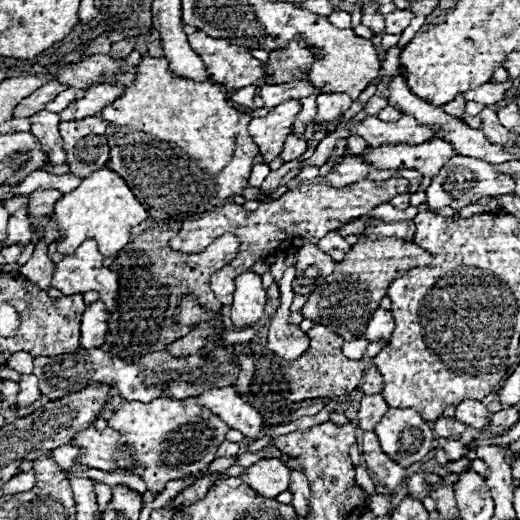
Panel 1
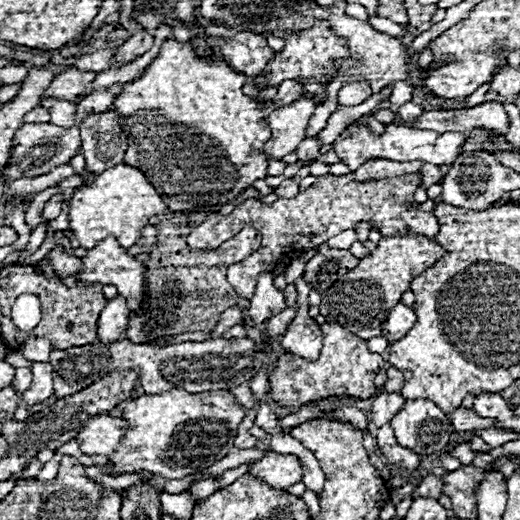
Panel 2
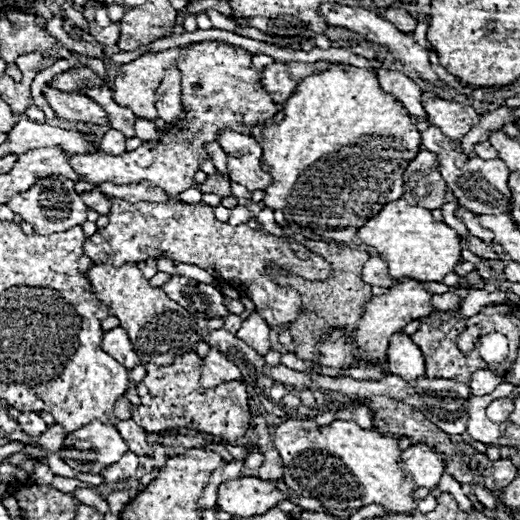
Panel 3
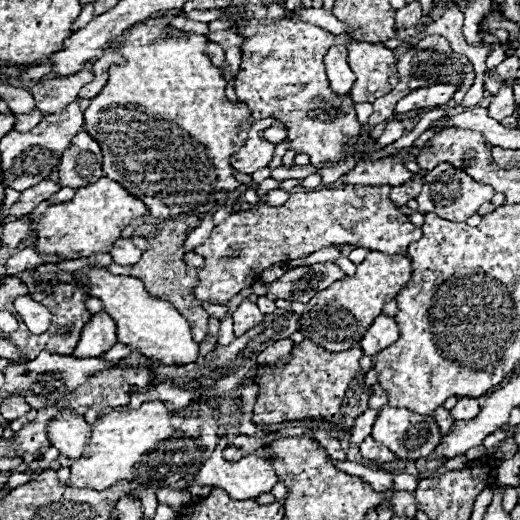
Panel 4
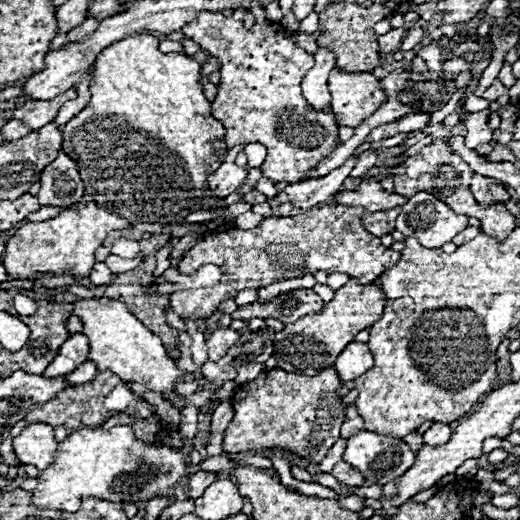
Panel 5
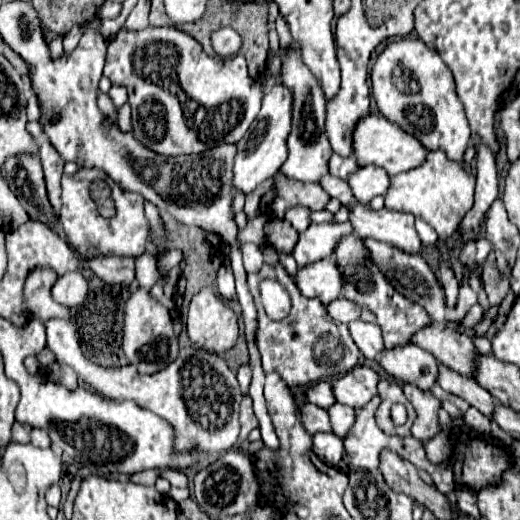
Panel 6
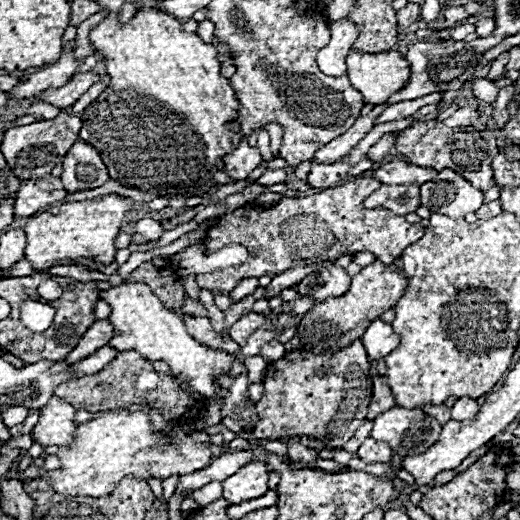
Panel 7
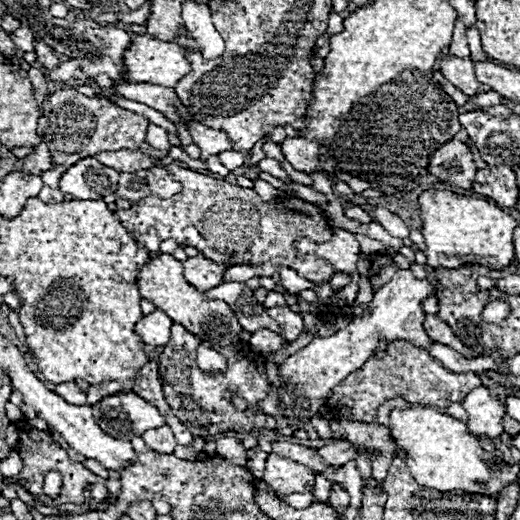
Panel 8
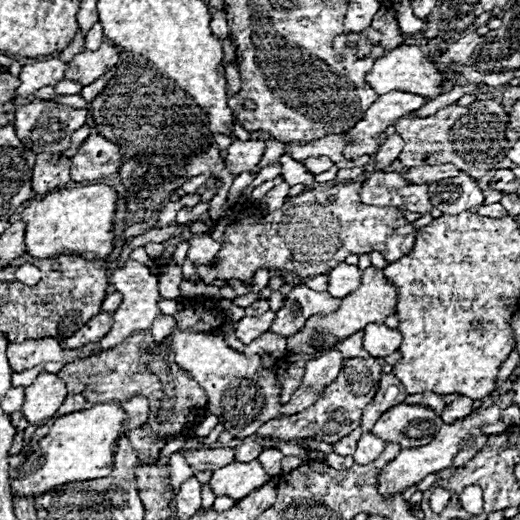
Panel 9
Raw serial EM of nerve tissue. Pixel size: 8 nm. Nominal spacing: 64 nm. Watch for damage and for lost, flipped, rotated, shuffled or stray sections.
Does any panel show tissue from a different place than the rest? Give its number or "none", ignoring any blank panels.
6

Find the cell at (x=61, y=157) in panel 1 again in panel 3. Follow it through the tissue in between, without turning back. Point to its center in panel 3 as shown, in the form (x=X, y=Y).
(x=488, y=123)

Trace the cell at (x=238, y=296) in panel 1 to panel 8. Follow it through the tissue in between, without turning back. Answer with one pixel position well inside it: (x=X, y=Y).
(x=291, y=324)

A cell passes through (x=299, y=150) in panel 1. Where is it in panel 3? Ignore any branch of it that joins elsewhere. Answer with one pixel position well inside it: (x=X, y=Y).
(x=218, y=186)

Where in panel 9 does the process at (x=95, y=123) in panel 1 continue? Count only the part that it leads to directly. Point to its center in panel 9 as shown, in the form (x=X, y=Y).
(x=97, y=158)

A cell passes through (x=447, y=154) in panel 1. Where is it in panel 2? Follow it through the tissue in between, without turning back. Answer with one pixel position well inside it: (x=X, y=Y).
(x=358, y=145)

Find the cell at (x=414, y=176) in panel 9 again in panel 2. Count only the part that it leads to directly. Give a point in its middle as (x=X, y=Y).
(x=379, y=169)

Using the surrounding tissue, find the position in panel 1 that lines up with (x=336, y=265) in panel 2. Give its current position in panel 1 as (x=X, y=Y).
(x=317, y=273)

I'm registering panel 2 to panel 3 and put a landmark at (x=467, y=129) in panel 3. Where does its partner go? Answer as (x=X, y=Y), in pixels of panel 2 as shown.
(x=60, y=94)

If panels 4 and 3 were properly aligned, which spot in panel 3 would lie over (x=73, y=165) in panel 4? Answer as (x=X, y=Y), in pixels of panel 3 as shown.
(x=432, y=190)

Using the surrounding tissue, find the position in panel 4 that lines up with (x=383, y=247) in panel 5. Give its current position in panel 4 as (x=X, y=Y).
(x=406, y=222)

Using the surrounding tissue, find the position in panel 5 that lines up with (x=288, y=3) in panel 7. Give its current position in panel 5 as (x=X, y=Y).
(x=270, y=25)

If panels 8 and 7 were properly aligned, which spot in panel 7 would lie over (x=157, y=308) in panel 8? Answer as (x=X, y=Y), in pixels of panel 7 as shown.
(x=378, y=322)

